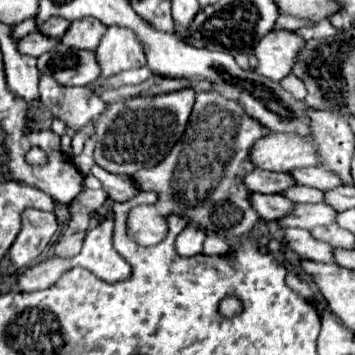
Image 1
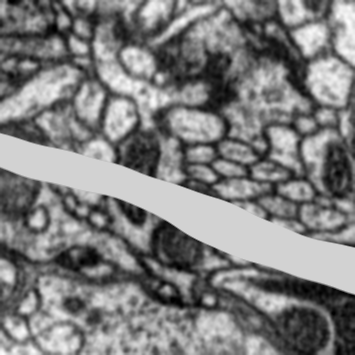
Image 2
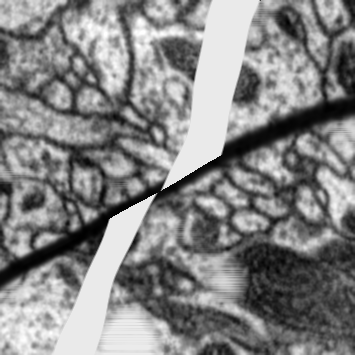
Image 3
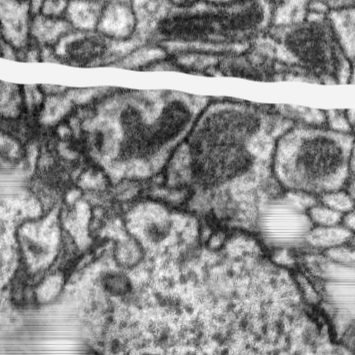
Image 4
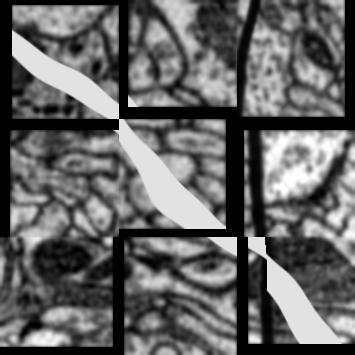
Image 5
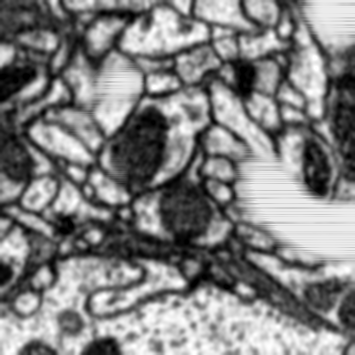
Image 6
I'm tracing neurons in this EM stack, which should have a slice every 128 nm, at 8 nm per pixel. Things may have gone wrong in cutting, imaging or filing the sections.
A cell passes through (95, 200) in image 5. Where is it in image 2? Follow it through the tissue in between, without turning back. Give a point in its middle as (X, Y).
(91, 97)

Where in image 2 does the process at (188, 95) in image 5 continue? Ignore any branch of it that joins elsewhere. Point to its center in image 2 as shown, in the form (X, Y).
(138, 61)

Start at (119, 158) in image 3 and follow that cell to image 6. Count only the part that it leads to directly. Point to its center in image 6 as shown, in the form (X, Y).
(224, 171)

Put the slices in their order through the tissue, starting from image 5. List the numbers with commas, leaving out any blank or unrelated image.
5, 3, 2, 6, 1, 4

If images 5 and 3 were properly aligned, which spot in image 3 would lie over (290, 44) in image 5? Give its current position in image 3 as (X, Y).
(331, 89)

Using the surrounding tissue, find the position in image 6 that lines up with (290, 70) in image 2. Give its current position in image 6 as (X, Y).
(284, 92)

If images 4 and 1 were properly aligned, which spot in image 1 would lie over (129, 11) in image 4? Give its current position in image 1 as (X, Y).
(129, 13)

